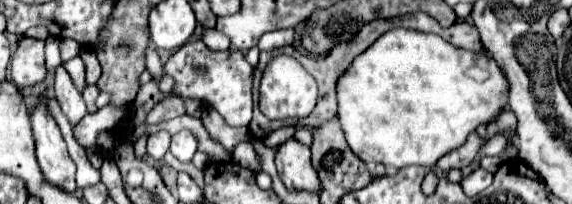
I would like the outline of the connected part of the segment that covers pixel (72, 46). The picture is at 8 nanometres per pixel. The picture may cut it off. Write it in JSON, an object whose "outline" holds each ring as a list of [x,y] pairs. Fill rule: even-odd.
{"outline":[[[61,40],[61,60],[67,62],[71,56],[79,54],[79,44],[75,40]]]}

